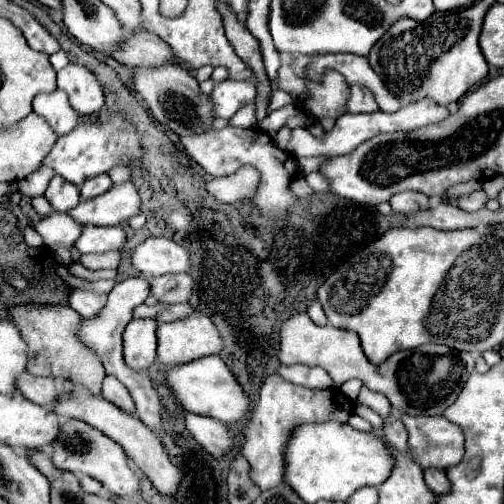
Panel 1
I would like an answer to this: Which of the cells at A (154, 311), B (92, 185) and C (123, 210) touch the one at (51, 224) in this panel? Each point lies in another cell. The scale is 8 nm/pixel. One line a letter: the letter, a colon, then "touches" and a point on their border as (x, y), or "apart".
A: apart
B: apart
C: touches (74, 219)

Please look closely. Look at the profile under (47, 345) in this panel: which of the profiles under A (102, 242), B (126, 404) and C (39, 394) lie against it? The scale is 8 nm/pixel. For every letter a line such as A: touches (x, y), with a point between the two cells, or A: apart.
A: apart
B: touches (101, 383)
C: touches (40, 375)

